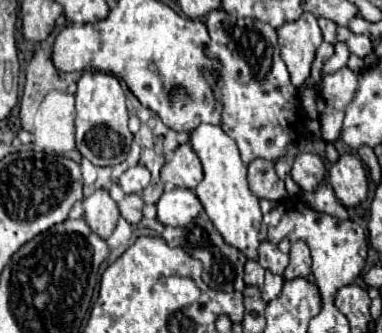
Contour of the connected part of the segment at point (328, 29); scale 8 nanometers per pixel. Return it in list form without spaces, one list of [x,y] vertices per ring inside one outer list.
[[[319,17],[319,27],[323,31],[323,39],[329,41],[329,43],[335,43],[335,31],[337,31],[337,25],[331,21],[331,19],[325,19],[325,17]]]

